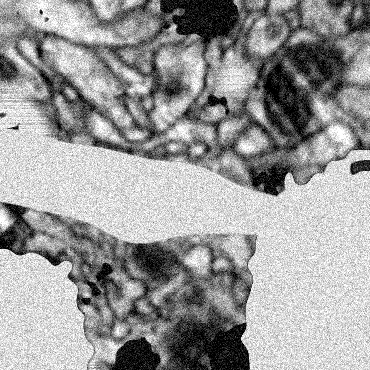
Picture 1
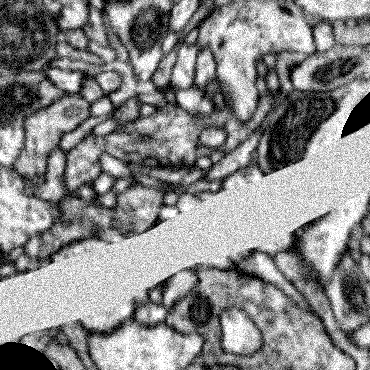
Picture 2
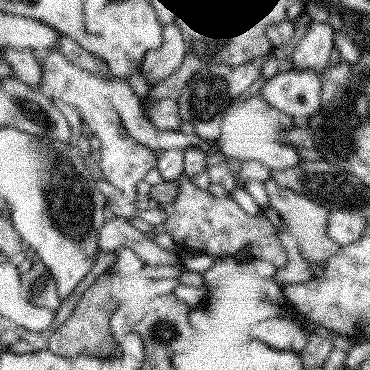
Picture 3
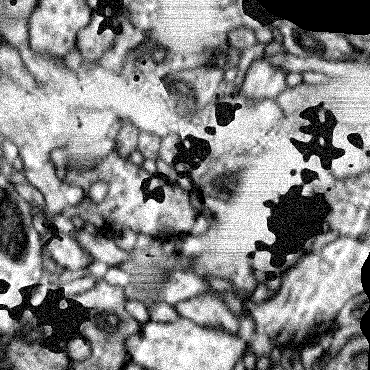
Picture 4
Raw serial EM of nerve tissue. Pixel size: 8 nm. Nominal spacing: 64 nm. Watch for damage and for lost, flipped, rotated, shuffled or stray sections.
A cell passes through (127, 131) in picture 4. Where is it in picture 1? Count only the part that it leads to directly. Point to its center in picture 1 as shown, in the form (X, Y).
(132, 104)

